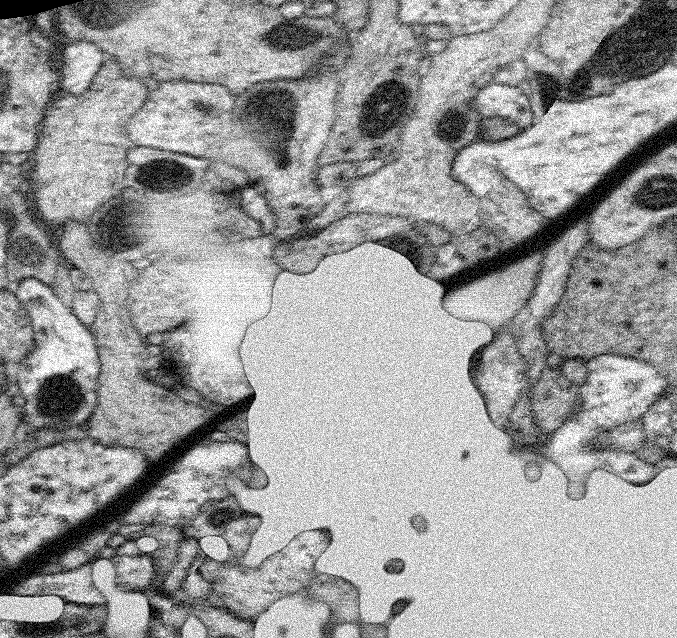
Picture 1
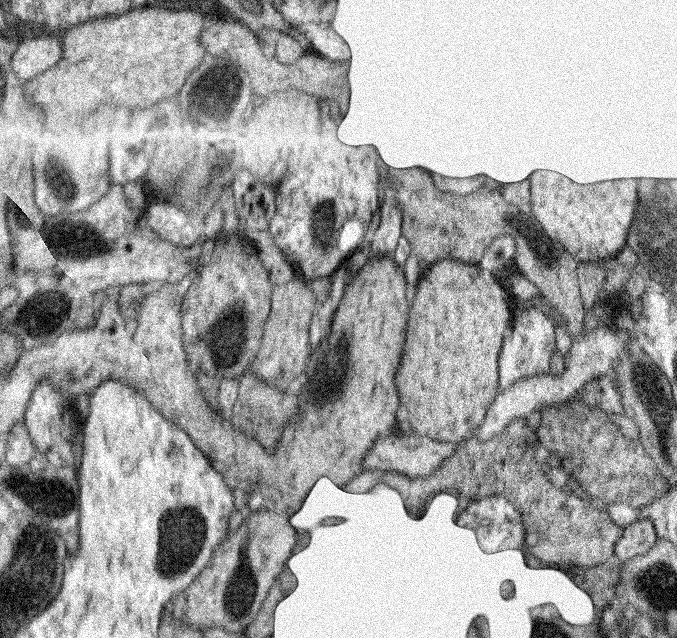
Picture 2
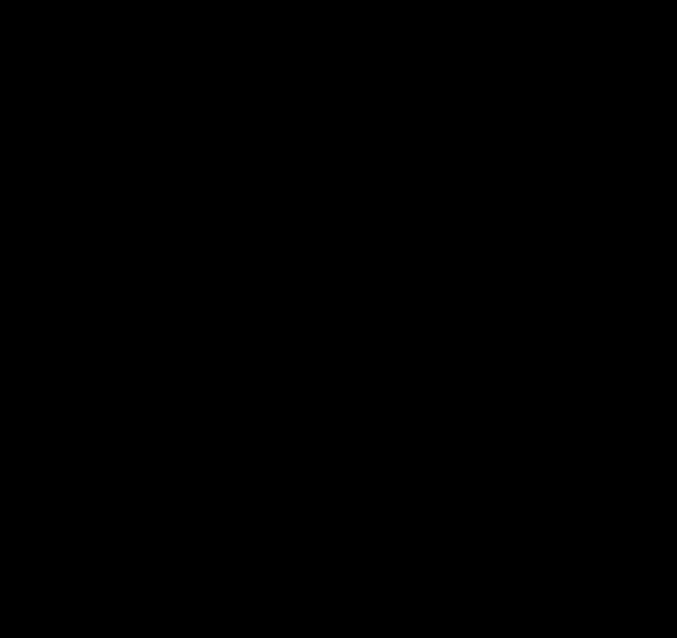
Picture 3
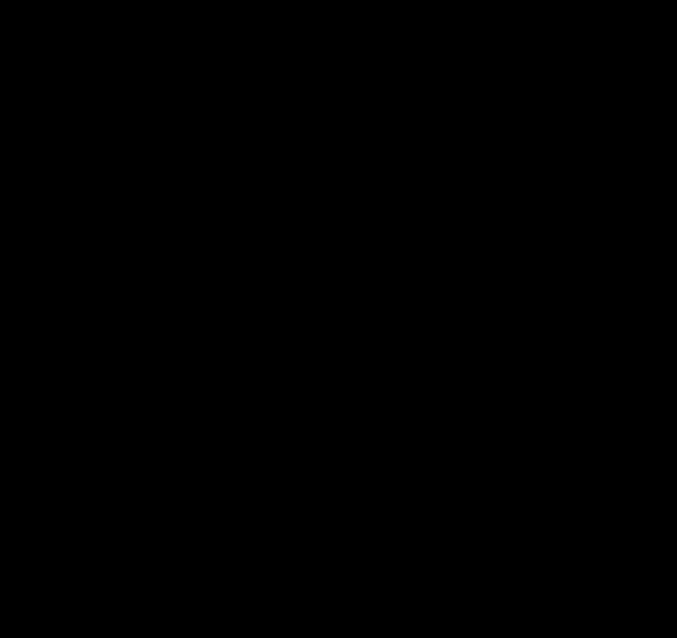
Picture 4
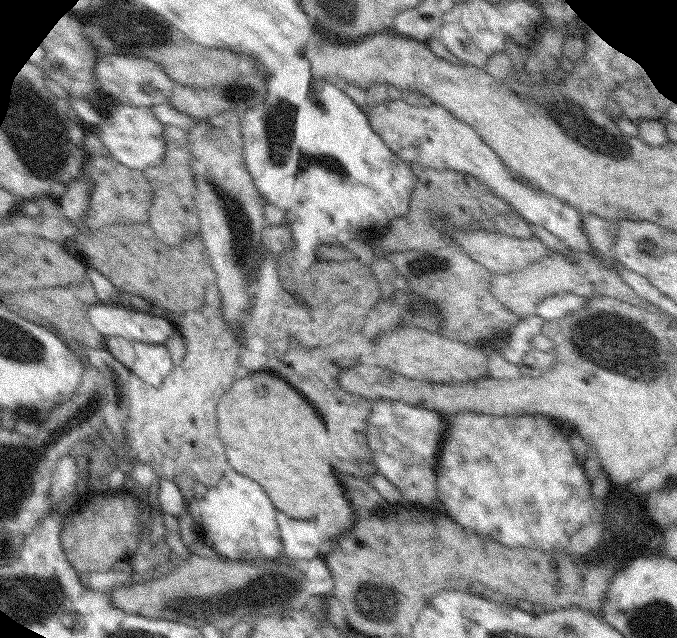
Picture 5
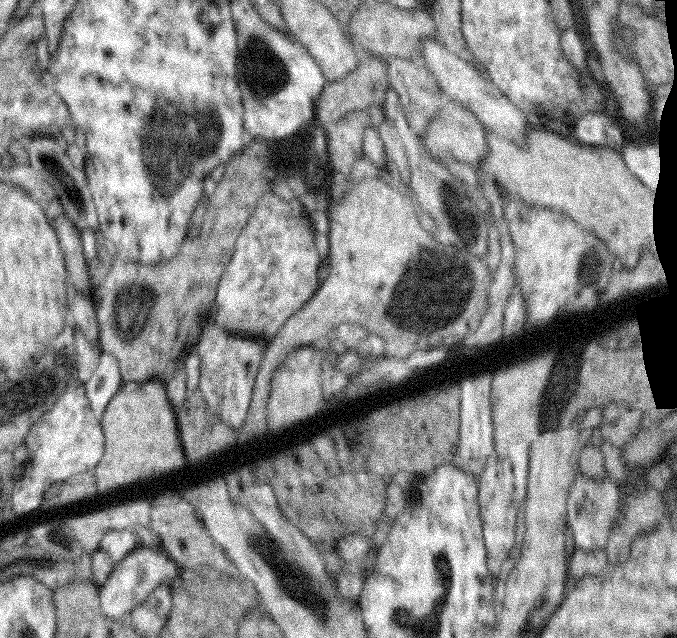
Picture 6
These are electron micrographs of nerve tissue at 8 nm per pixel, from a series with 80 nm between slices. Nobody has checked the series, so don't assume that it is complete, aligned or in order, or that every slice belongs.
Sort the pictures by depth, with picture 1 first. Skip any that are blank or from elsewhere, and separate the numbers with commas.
1, 2, 5, 6

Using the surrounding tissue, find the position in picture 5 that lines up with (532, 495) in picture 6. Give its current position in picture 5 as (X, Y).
(437, 101)

